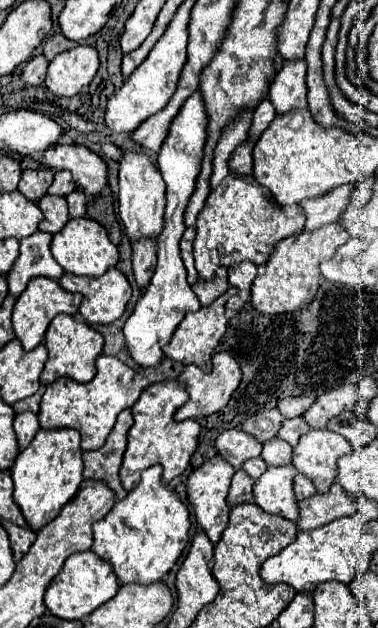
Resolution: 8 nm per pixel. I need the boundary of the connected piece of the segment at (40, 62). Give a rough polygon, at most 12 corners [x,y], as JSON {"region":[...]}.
{"region":[[34,56],[20,78],[26,86],[40,86],[46,78],[48,60]]}

